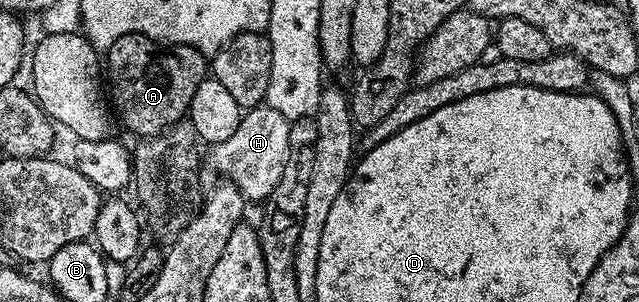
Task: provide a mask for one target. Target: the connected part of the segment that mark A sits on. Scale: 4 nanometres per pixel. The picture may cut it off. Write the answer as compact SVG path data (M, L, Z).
M141 32L126 34L118 38L114 46L106 49L106 56L108 56L108 62L106 58L106 84L109 89L112 87L112 94L110 90L111 107L115 115L116 112L120 115L121 122L136 136L156 138L175 129L176 125L181 123L189 113L194 92L210 72L209 61L196 48L185 44L161 46L149 36L143 36Z

